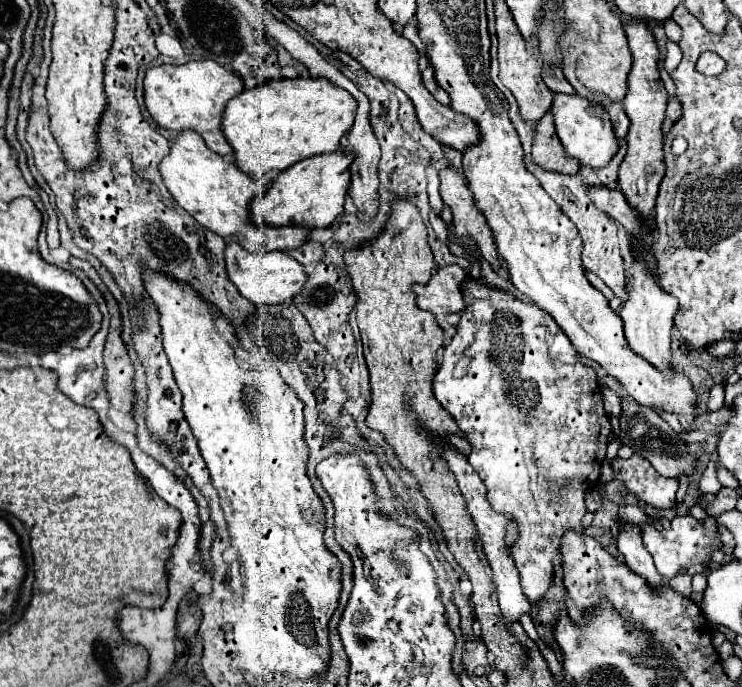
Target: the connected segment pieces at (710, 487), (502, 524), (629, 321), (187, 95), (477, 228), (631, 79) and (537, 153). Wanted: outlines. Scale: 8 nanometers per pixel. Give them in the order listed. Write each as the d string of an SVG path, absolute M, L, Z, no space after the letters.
M714 453L712 457L710 457L710 463L708 463L708 467L706 467L706 471L702 473L702 477L700 477L700 491L702 493L718 493L720 491L720 481L716 479L716 471L718 471L718 455Z
M442 449L442 457L446 459L446 463L450 465L450 469L454 471L456 475L456 481L458 481L458 487L466 499L466 507L474 519L474 525L478 529L478 535L484 543L484 553L490 561L490 567L492 567L492 573L494 573L494 585L496 585L496 593L498 593L498 601L500 601L500 609L502 609L502 617L504 617L504 623L508 623L508 627L512 623L518 623L522 615L536 615L536 609L534 605L526 599L526 595L522 593L522 587L520 587L520 577L518 577L518 569L514 567L514 559L510 555L510 549L504 541L506 537L506 527L508 523L512 521L512 515L502 515L502 513L496 513L488 501L488 491L482 483L482 479L478 477L478 473L470 467L468 459L464 455L460 455L456 449Z
M642 263L632 265L630 279L626 283L626 291L628 291L628 301L624 303L620 317L624 321L624 337L626 337L628 347L636 355L640 355L648 363L652 363L658 371L662 371L662 373L670 371L670 361L672 361L670 331L674 327L672 319L678 311L678 299L674 299L672 295L662 291L656 285L656 281L652 279L652 275L646 273L646 267Z
M202 59L188 61L184 65L160 65L146 71L144 101L158 127L180 133L192 129L202 135L206 145L218 155L232 155L232 147L222 133L222 113L226 103L244 89L242 79L236 73L226 71L222 65Z
M444 169L438 173L438 177L440 177L442 201L452 209L452 215L454 215L456 235L458 237L470 237L480 247L482 257L494 269L500 269L494 237L490 233L486 217L474 205L474 197L472 197L466 181L454 169Z
M630 19L624 23L624 31L630 43L634 63L628 75L628 95L624 99L624 109L630 117L628 153L618 171L618 187L626 195L626 201L632 207L638 207L638 211L642 211L642 219L646 219L646 223L652 223L658 185L664 179L664 171L666 171L664 153L662 153L662 145L664 145L662 121L666 117L664 111L666 111L668 93L658 75L658 47L648 25L642 21L636 23L634 19Z
M550 111L536 123L534 143L532 143L532 161L544 169L574 175L580 169L578 159L570 159L566 151L562 151L562 143L554 131L554 119Z

